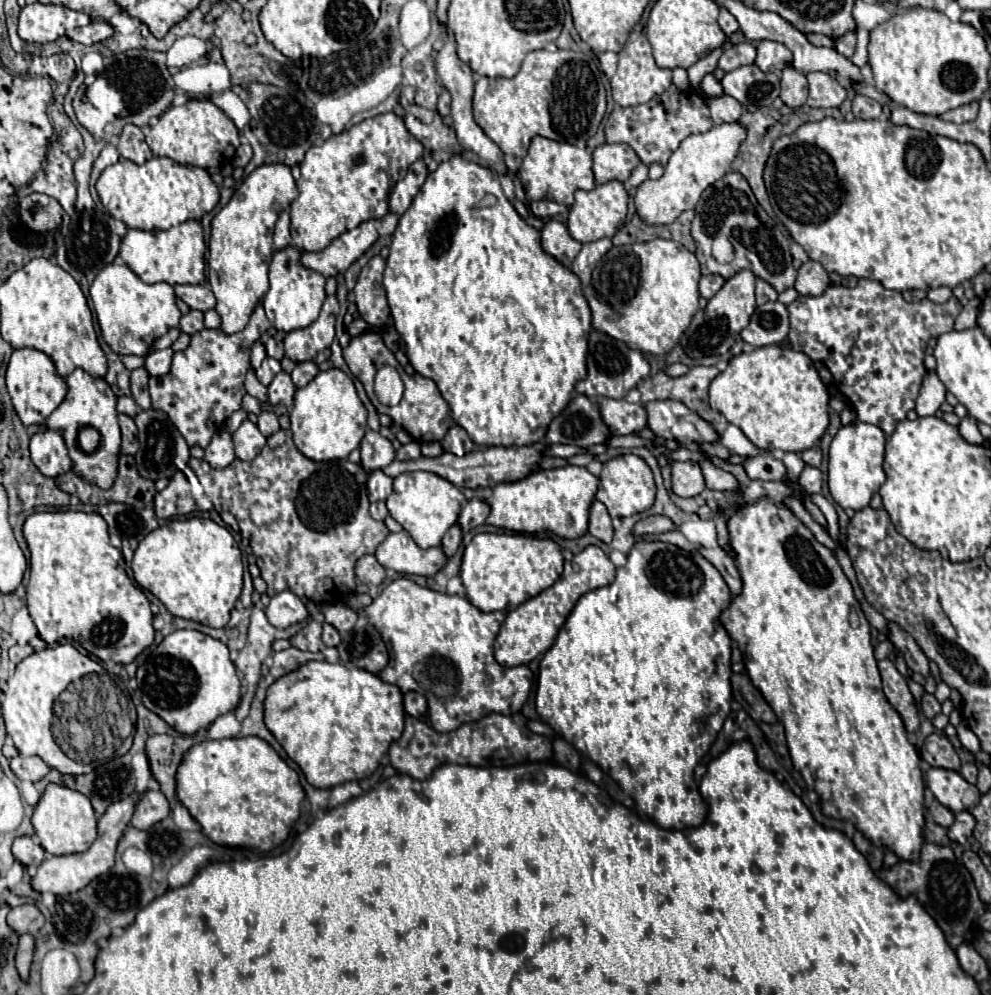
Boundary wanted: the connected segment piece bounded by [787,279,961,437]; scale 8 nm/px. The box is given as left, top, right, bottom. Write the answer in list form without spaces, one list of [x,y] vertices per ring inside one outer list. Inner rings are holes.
[[[859,279],[857,287],[841,287],[841,285],[829,285],[827,291],[819,297],[797,297],[789,307],[791,317],[791,331],[789,331],[789,343],[795,351],[801,351],[809,355],[811,359],[823,361],[839,391],[847,397],[851,409],[857,413],[859,421],[879,425],[887,437],[893,435],[899,421],[907,417],[907,413],[915,407],[915,399],[919,395],[921,379],[925,375],[925,345],[931,337],[937,337],[945,331],[951,331],[955,325],[955,319],[961,311],[961,305],[955,297],[951,297],[947,303],[937,305],[929,299],[907,303],[899,291],[885,289],[881,283],[871,279]]]

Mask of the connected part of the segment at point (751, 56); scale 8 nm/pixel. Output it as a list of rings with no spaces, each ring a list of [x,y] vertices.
[[[751,43],[733,45],[731,49],[723,51],[723,55],[719,59],[719,67],[723,71],[733,71],[741,65],[751,65],[751,63],[755,63],[755,53],[757,53],[757,49]]]

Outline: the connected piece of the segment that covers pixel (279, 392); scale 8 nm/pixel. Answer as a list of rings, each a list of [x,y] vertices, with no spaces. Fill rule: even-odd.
[[[281,371],[275,375],[275,379],[269,385],[269,401],[271,405],[285,405],[287,409],[293,405],[293,395],[295,395],[295,385],[291,381],[291,375]]]

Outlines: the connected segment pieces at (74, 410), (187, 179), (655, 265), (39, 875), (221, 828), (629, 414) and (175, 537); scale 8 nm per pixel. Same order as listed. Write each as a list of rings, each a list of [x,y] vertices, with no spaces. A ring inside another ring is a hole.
[[[75,369],[71,375],[67,375],[65,381],[69,393],[65,401],[47,419],[47,427],[63,431],[69,457],[73,459],[73,469],[83,479],[89,479],[99,487],[111,487],[117,475],[117,459],[119,459],[119,445],[121,445],[121,431],[119,431],[117,409],[115,409],[117,395],[113,393],[113,389],[105,379],[91,377],[83,369]]]
[[[153,157],[143,165],[129,159],[119,159],[101,173],[95,187],[101,203],[115,219],[121,219],[127,227],[143,231],[165,231],[189,219],[199,221],[219,203],[219,187],[205,169],[181,165],[167,157]]]
[[[653,239],[647,243],[613,247],[595,267],[591,285],[583,289],[593,313],[593,329],[619,339],[627,347],[637,349],[645,355],[667,355],[679,343],[691,317],[699,311],[699,277],[701,273],[697,257],[677,241]]]
[[[133,793],[129,799],[123,799],[121,803],[113,803],[113,805],[107,807],[105,815],[97,823],[97,839],[85,853],[47,857],[37,867],[37,873],[31,879],[33,891],[37,891],[37,893],[53,893],[53,895],[67,895],[67,893],[79,891],[89,881],[93,881],[97,875],[109,871],[113,867],[113,863],[115,863],[117,843],[119,843],[125,827],[131,823],[131,815],[133,815],[133,809],[135,809],[135,803],[137,803],[139,797],[141,797],[141,793]]]
[[[257,737],[201,741],[181,759],[175,775],[177,797],[205,835],[225,847],[271,851],[281,845],[301,815],[303,787],[279,753]]]
[[[601,397],[597,401],[603,423],[613,435],[631,435],[645,427],[645,409],[643,405],[629,403],[627,399],[609,399]]]
[[[173,519],[151,531],[135,549],[133,577],[151,591],[171,615],[223,629],[243,589],[241,551],[231,533],[211,519]]]

